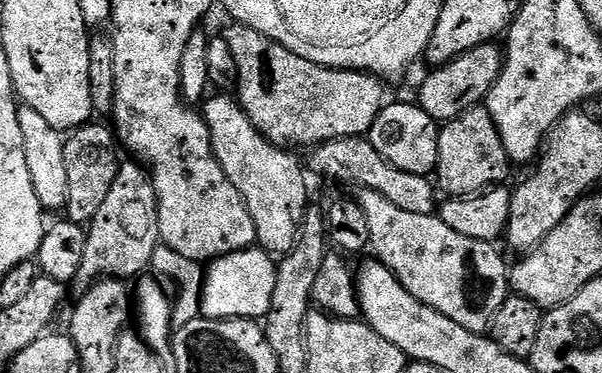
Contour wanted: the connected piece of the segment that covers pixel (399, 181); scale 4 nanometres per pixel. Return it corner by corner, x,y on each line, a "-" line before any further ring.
369,138
334,139
331,143
322,143
321,146
313,148
309,155
311,172
314,170
316,174
323,175
326,179
335,179
338,183
351,183
354,189
380,193
380,197
388,197
388,201
392,201
392,205
406,210
407,213
435,214
435,184
425,175
404,173
400,169
396,169
396,165
392,165
384,157
380,157
380,153
376,153

